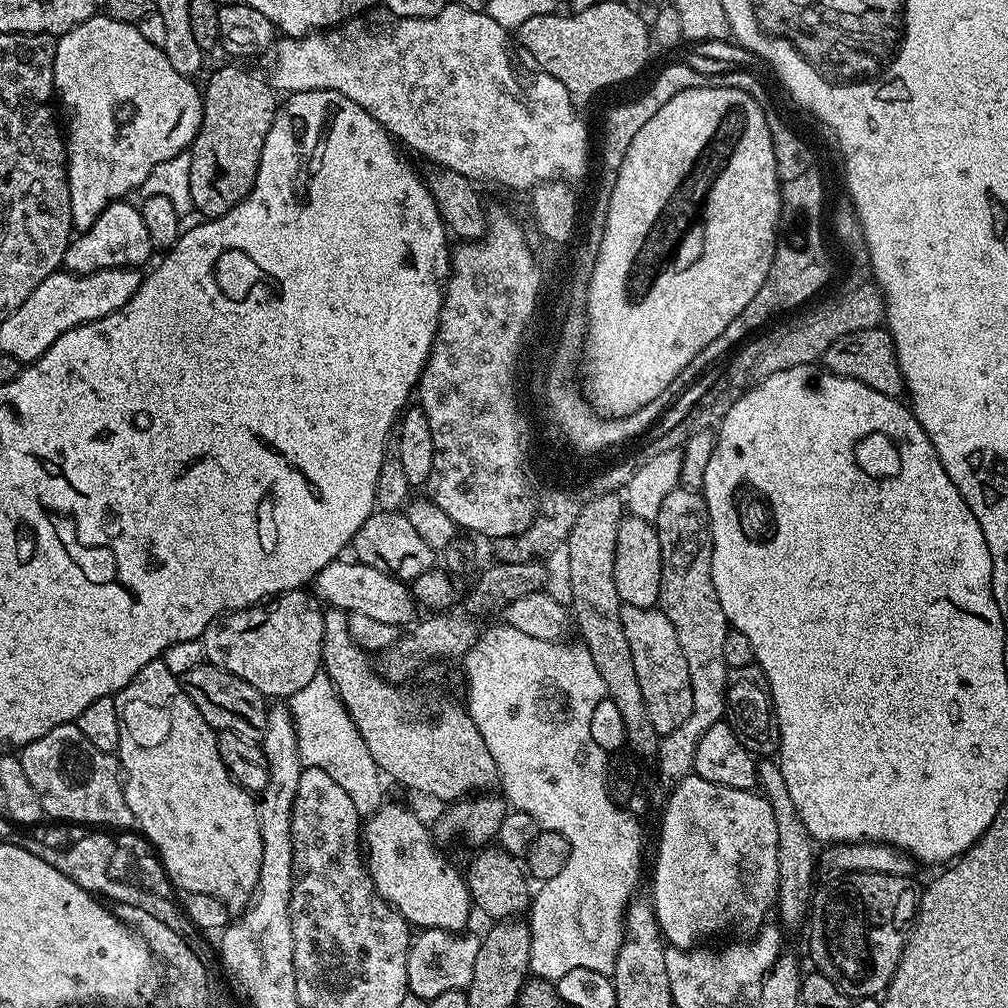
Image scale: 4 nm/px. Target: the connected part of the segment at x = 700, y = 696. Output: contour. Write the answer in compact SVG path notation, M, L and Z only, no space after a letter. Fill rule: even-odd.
M684 486L670 490L670 494L663 499L662 506L658 509L654 527L658 536L658 545L661 546L661 590L658 607L666 614L666 618L670 618L670 622L674 625L674 634L678 634L678 646L682 646L682 654L686 658L686 666L690 674L690 690L694 698L690 718L686 718L686 722L682 722L678 730L663 736L660 748L654 757L661 778L675 782L693 771L694 754L698 750L698 742L702 742L702 734L706 734L710 726L721 723L725 719L724 699L730 669L723 658L723 646L730 625L726 614L722 614L722 606L718 602L718 594L714 590L712 581L712 525L708 522L708 507L703 495Z

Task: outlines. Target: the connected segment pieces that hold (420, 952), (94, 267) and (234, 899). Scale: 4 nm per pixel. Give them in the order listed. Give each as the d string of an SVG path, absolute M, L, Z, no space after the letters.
M425 928L415 933L408 946L406 962L408 991L411 995L429 1001L438 998L438 994L446 994L446 990L467 989L474 974L474 958L478 958L481 942L479 935L468 935L437 928Z
M127 199L115 200L94 222L94 226L83 229L69 243L64 255L63 267L75 276L85 276L107 268L134 268L148 260L148 255L154 252L150 242L150 234L146 230L146 222L142 222L142 214L135 203Z
M162 658L146 662L146 666L142 666L142 670L138 670L138 674L134 674L134 678L130 678L128 685L122 691L117 692L115 698L120 719L118 759L122 769L126 806L130 806L133 821L138 825L138 828L140 824L139 831L144 839L155 848L156 855L159 856L160 863L164 865L164 871L168 873L169 880L181 893L210 894L214 898L218 898L218 902L225 904L229 913L243 912L248 907L248 901L252 899L258 882L258 874L262 870L262 838L258 826L256 800L253 793L247 792L226 770L226 766L222 762L222 754L218 754L216 745L217 729L211 728L206 722L206 718L202 718L198 706L194 706L194 702L190 702L186 690L180 685L179 676L170 674L170 670L166 670L166 662Z

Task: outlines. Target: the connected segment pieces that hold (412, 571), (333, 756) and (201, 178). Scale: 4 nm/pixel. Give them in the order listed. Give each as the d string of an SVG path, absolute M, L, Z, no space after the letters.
M373 511L372 516L366 518L362 526L358 526L358 534L354 534L350 552L359 563L370 566L374 570L382 570L386 575L405 582L416 580L424 571L434 568L433 548L423 540L417 530L414 530L403 511Z
M322 670L316 672L302 689L287 699L286 707L295 722L299 758L304 768L326 771L354 802L362 818L367 818L383 804L382 774L366 747L366 742L354 726L333 680Z
M220 68L209 78L208 85L203 85L202 95L204 113L190 149L190 198L193 209L197 213L200 211L201 217L215 218L226 214L247 198L248 191L256 185L262 146L266 142L266 134L270 134L270 126L278 111L278 93L265 77L263 80L244 68Z

